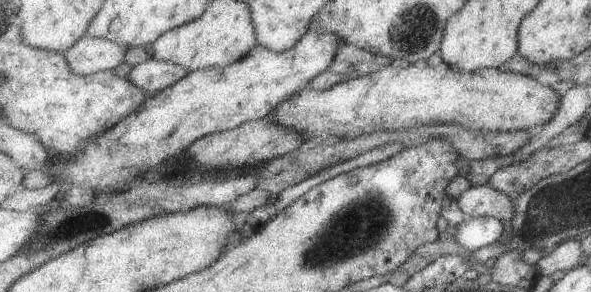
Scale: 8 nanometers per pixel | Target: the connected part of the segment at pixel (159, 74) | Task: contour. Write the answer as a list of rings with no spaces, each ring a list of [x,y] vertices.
[[[152,58],[131,69],[126,77],[150,96],[175,85],[190,72],[181,65]]]

